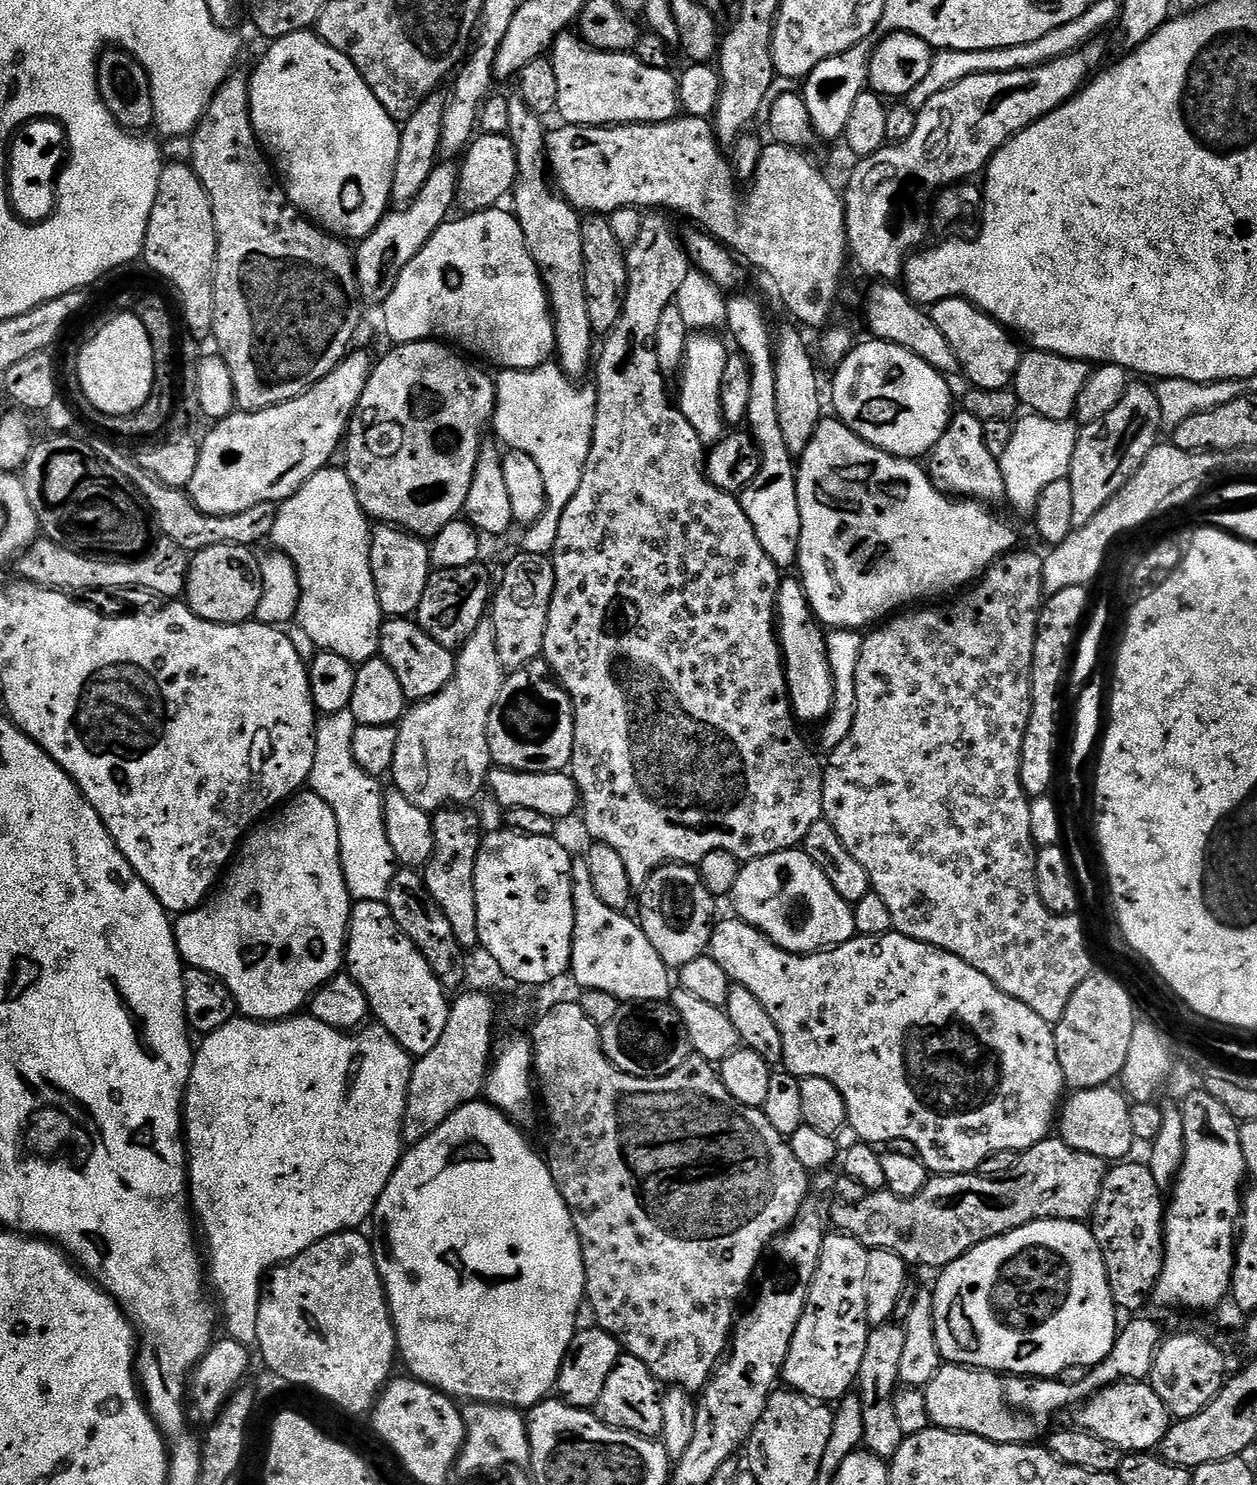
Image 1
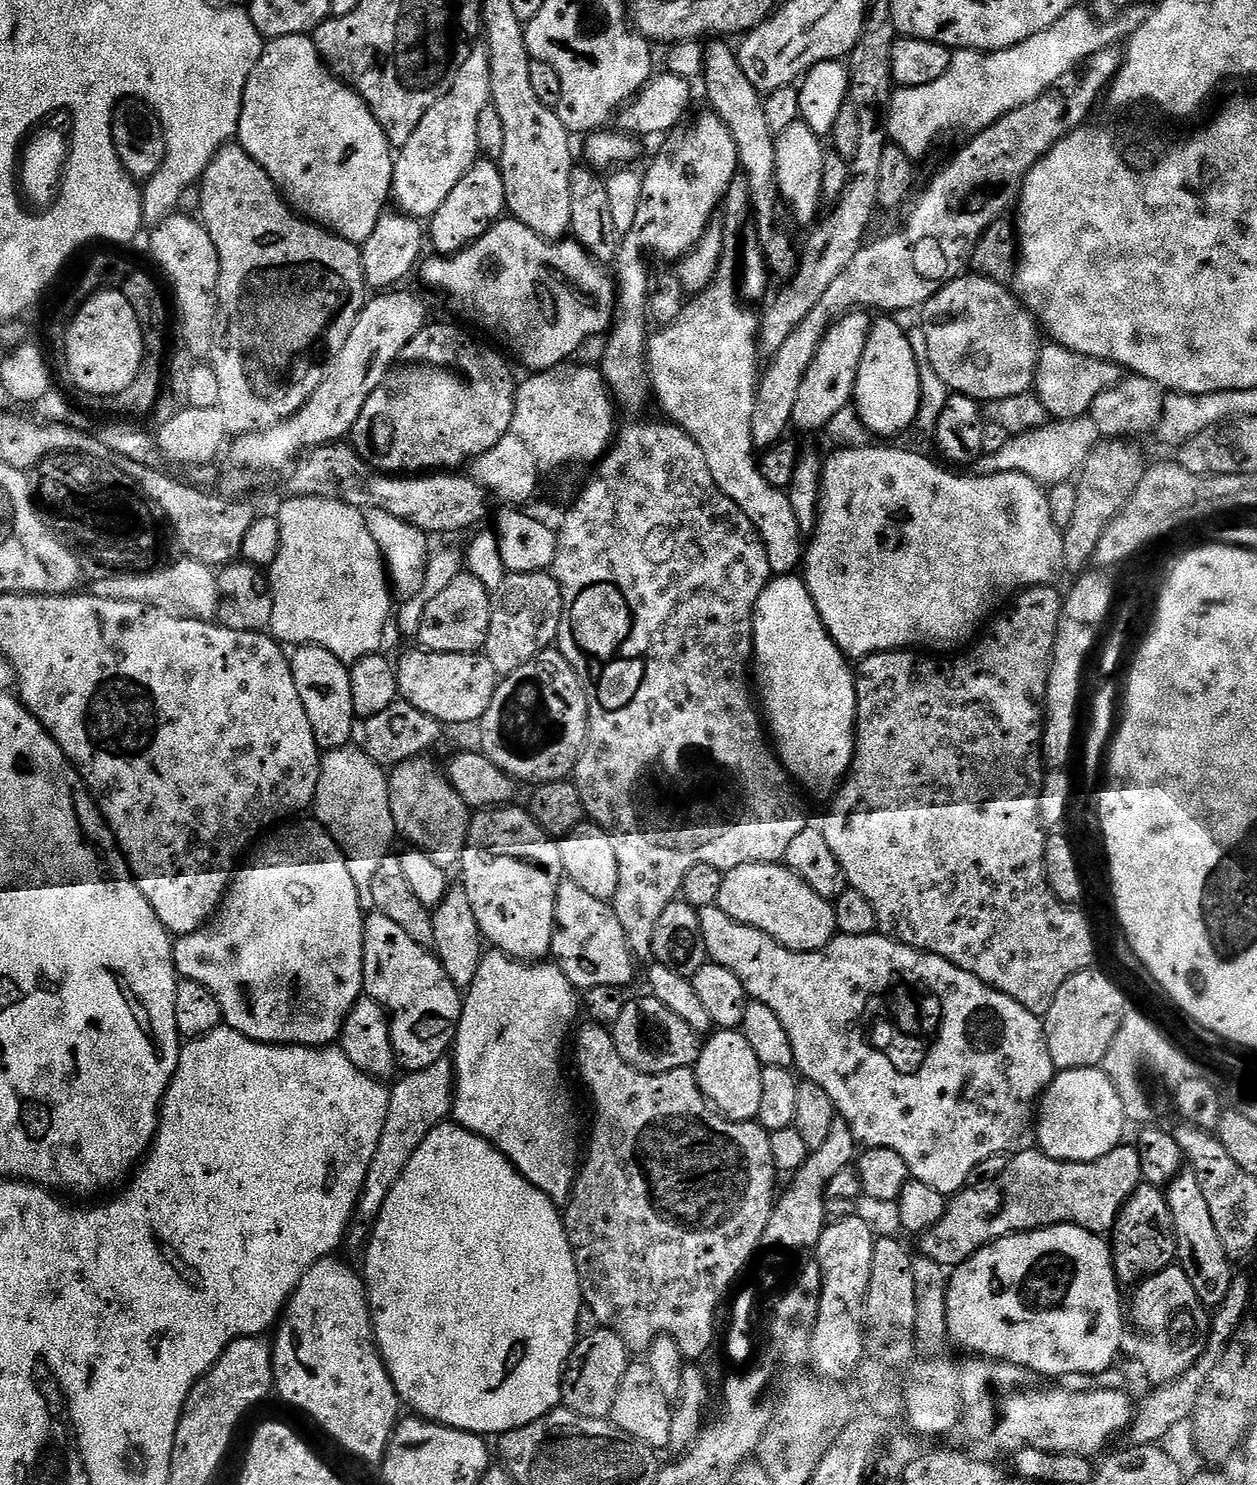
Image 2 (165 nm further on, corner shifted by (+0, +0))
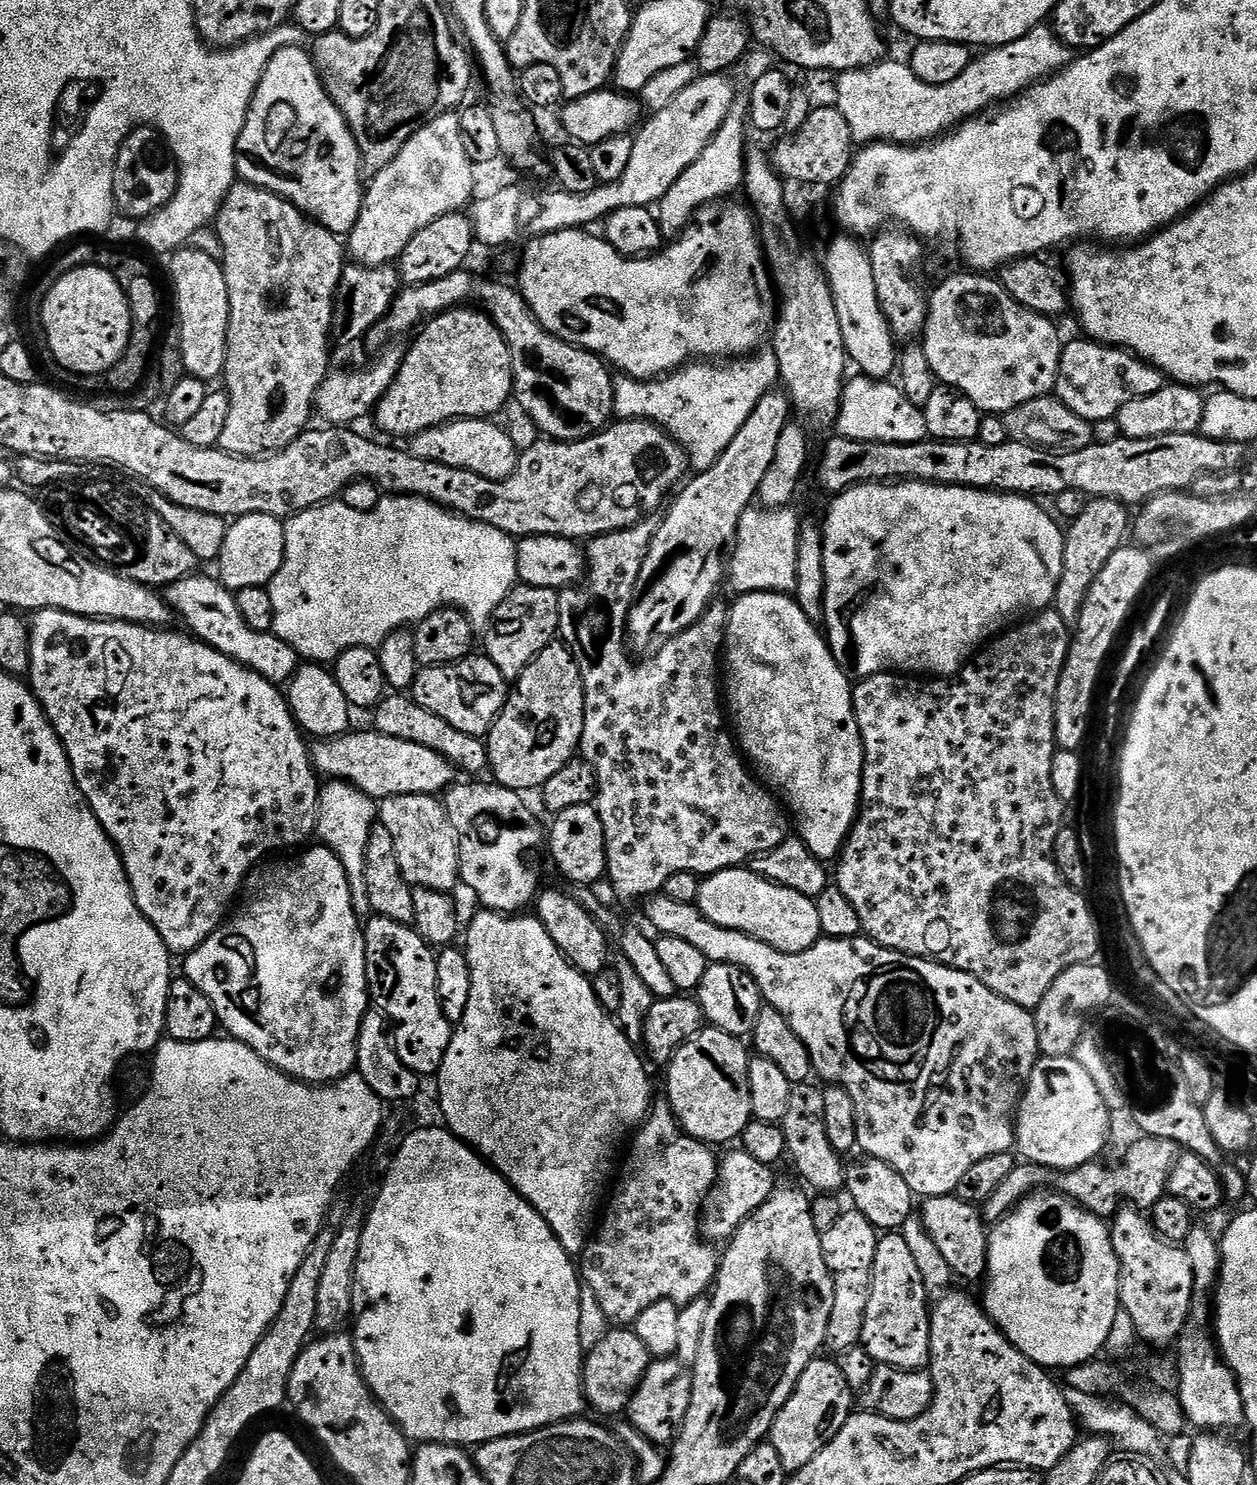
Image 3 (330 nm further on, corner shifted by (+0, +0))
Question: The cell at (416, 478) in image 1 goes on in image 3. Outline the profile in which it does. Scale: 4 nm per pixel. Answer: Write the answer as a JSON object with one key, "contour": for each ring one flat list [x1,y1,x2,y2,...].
{"contour":[[461,306,452,308,449,312,441,312,439,316,433,316,415,333,416,341,411,345,407,345,404,361,402,362,398,374,394,378,394,382,390,382,390,388,386,390,386,394,375,406,374,417,376,416,376,424,384,432,389,432,392,436,405,436,411,438,420,432,425,432,431,428,436,428,440,424,447,424,449,420,478,420,481,418,495,417,495,412,500,412,504,408,507,400,513,399,512,390,512,355,506,346,506,342,502,338,502,334,498,330,498,326,494,326,492,317,483,310,477,310,472,306]]}

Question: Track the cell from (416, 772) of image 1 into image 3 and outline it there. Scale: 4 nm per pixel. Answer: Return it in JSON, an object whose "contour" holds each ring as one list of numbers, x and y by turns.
{"contour":[[391,796,385,800,379,801,378,804,378,822,382,826,386,826,386,830,390,830,390,834,394,838,394,850,398,854,398,866,402,866,402,874,406,878,406,882,417,888,429,888,430,890,438,890,439,892,452,892,455,884,461,883,460,879,460,839,454,830,454,826,448,817,448,811,445,810,443,803,434,796]]}

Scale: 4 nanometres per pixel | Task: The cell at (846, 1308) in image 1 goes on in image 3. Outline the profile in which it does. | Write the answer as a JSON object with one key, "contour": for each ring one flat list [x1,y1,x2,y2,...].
{"contour":[[847,1210,820,1236,822,1254,834,1278,834,1310,826,1330,826,1348,839,1354,860,1344,862,1326,866,1318,866,1302,870,1302,870,1282,874,1270,874,1250,878,1230,862,1213]]}

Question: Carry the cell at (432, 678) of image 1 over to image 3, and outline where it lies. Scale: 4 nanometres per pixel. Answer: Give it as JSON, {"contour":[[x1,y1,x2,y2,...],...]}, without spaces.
{"contour":[[473,654,453,664,421,667,412,683,410,695,418,706,422,706,422,710,438,714,438,718,442,718,442,722,450,722,454,730,484,738,492,731,492,723,504,709,509,691,510,684,502,670,498,670,498,666,494,666,487,656]]}

